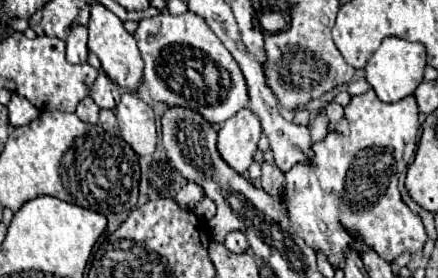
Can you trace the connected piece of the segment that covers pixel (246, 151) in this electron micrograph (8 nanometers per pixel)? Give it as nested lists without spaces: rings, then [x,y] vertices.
[[[251,109],[237,111],[219,129],[219,153],[239,173],[245,173],[253,163],[257,141],[261,137],[259,117]]]

